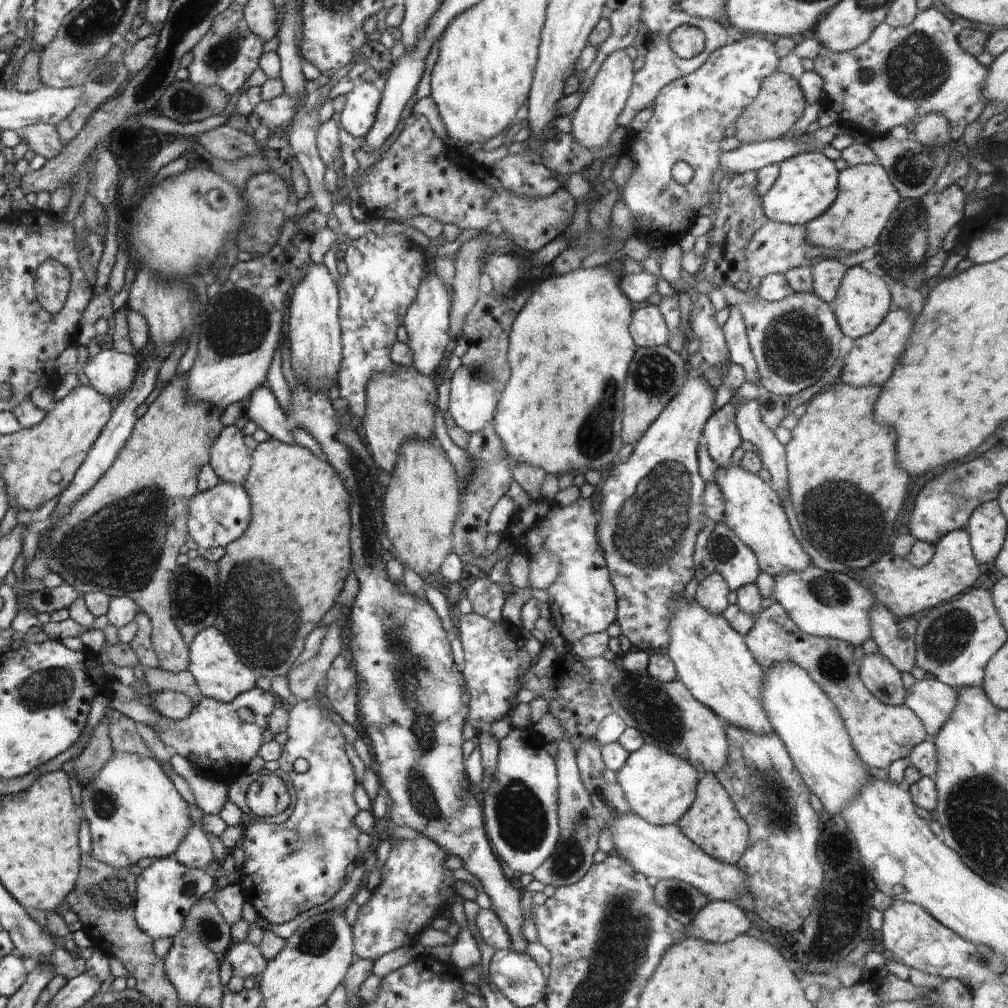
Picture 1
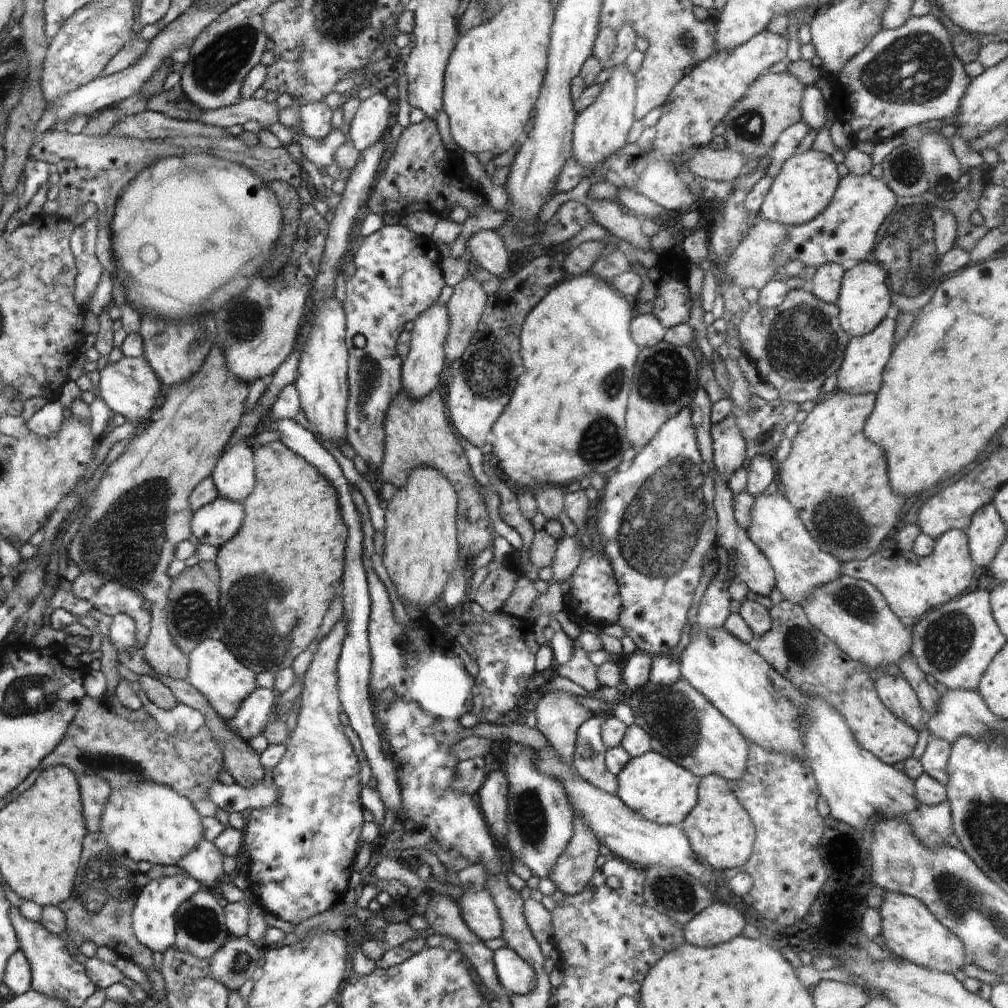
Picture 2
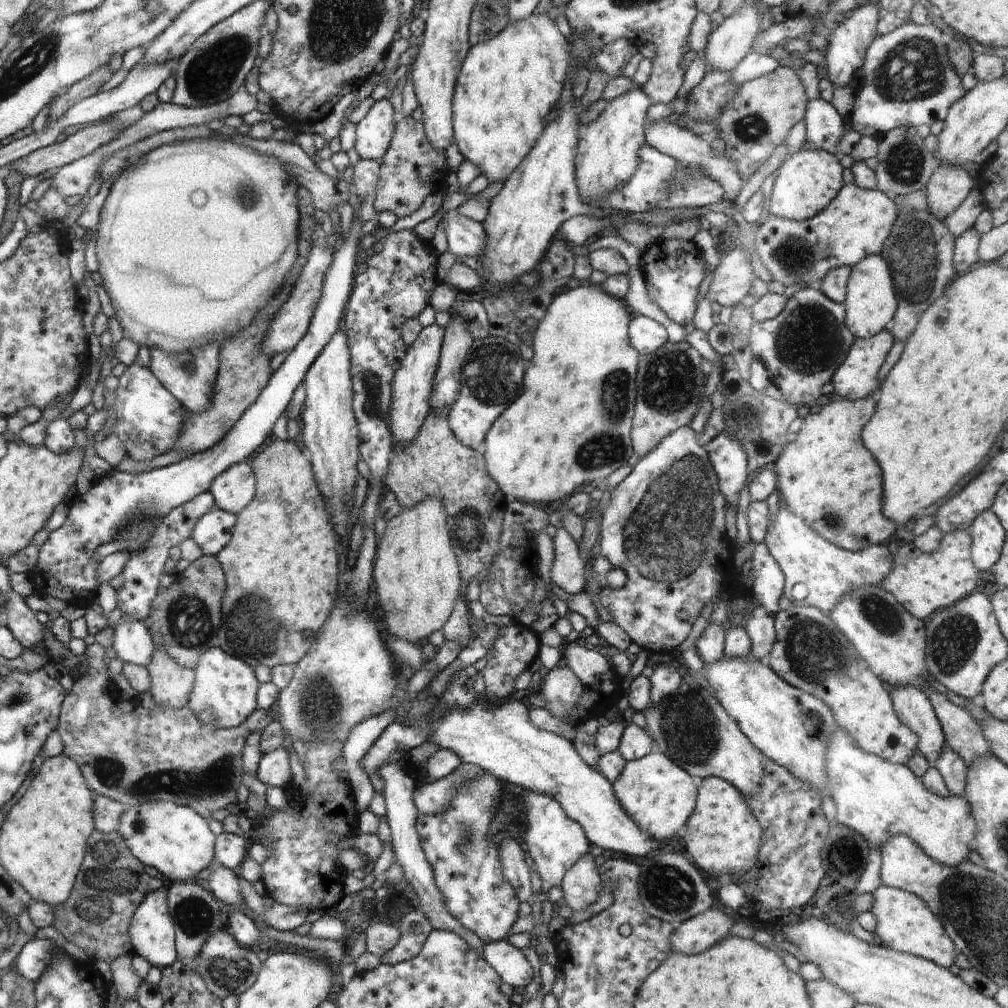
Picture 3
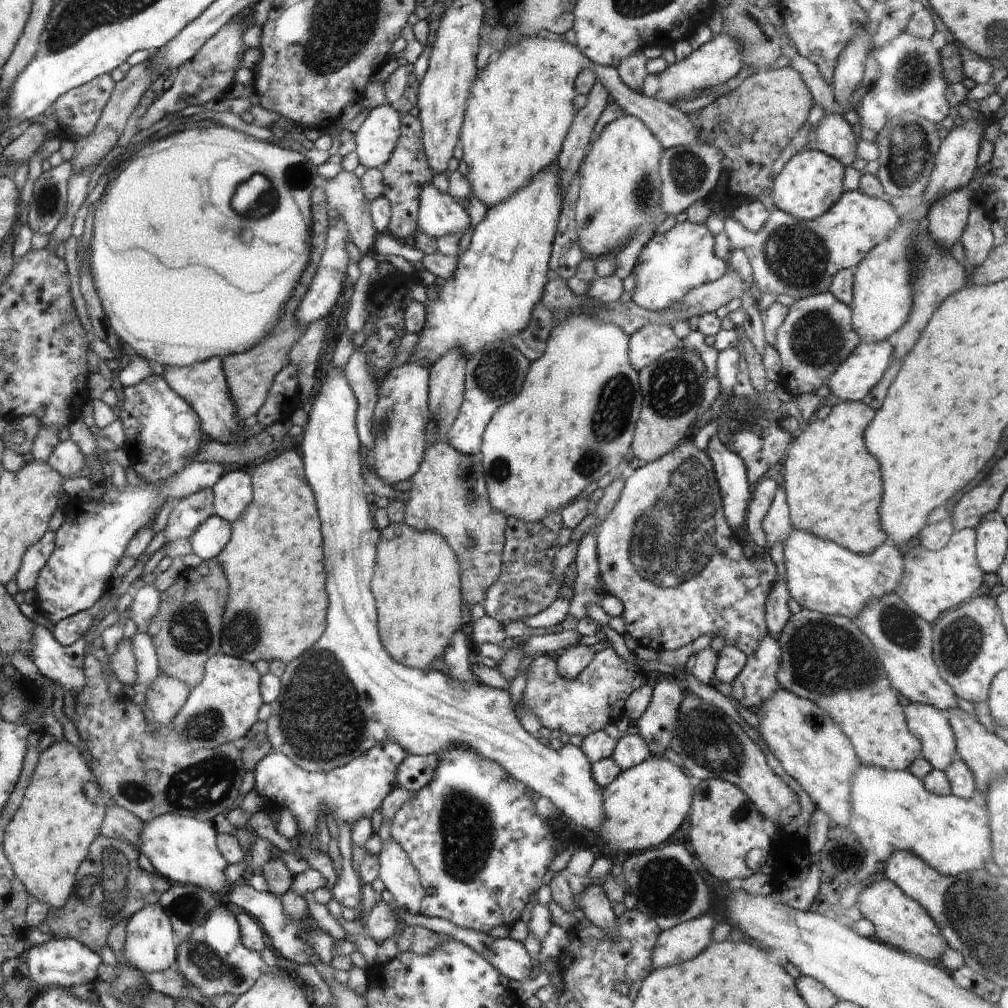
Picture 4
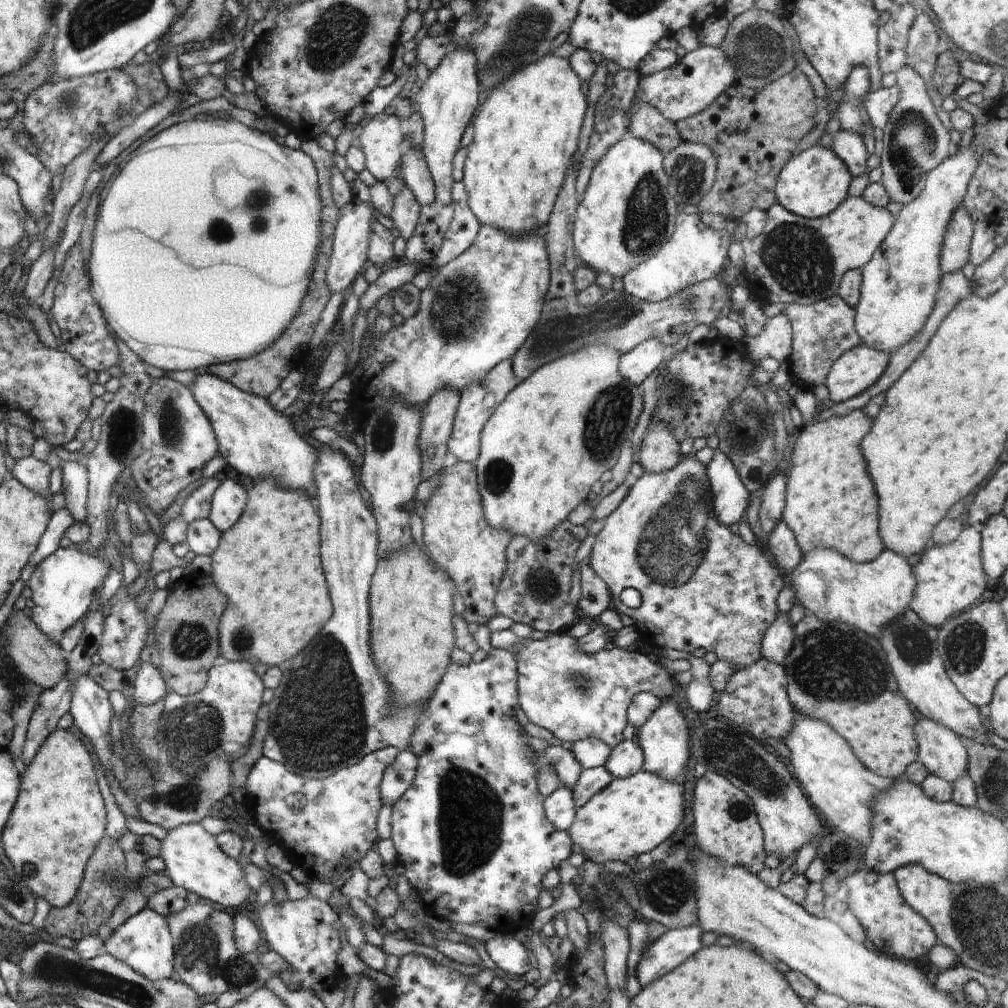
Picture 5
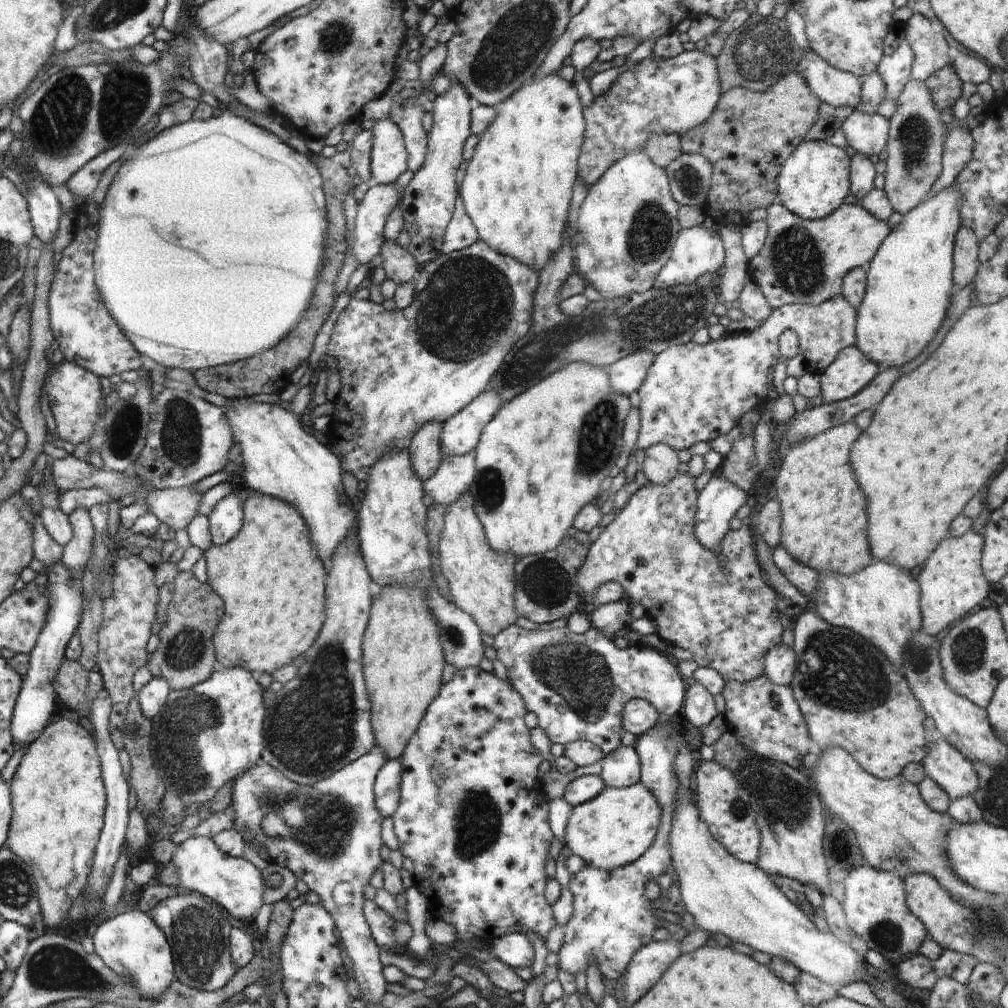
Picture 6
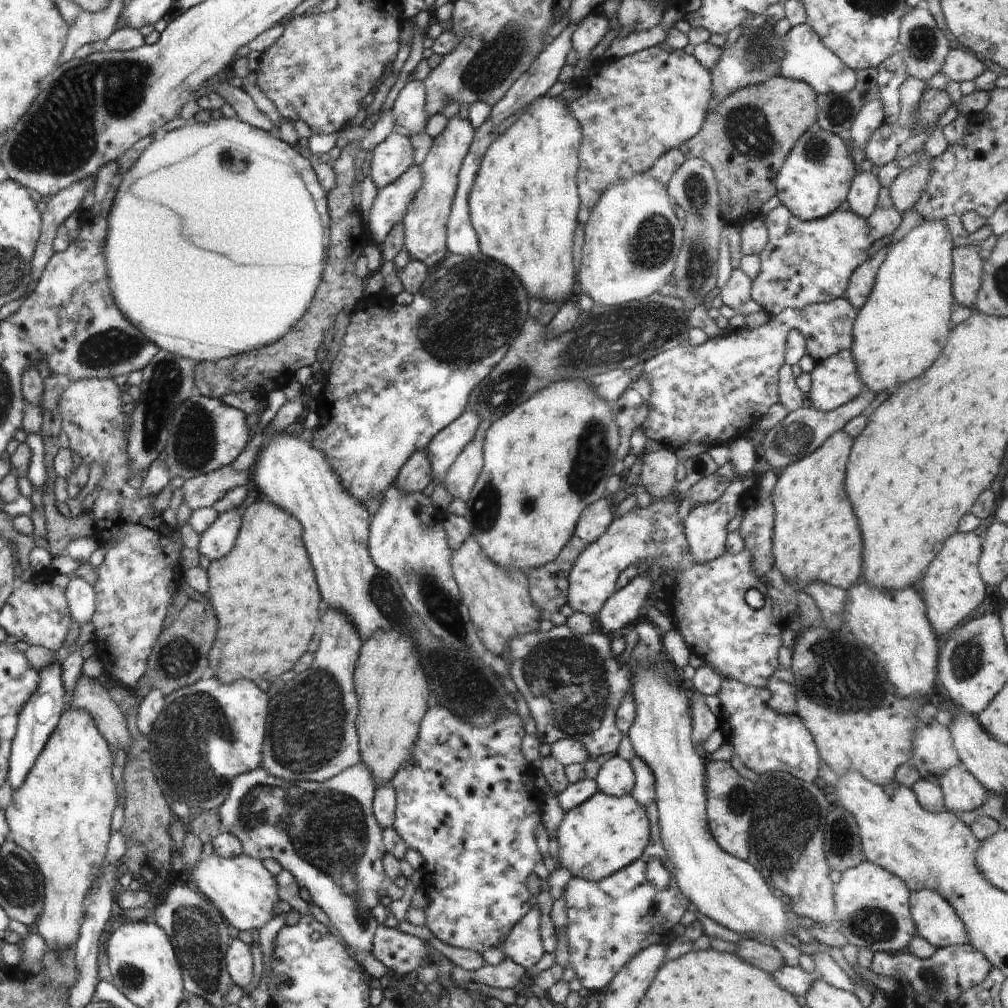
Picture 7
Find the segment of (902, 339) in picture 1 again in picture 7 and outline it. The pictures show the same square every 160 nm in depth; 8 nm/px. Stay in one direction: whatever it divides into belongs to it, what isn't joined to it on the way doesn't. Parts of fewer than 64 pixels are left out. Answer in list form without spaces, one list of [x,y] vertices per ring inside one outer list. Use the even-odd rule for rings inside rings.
[[[848,349],[817,363],[811,372],[811,379],[809,398],[812,406],[824,412],[849,403],[864,389],[852,351]]]

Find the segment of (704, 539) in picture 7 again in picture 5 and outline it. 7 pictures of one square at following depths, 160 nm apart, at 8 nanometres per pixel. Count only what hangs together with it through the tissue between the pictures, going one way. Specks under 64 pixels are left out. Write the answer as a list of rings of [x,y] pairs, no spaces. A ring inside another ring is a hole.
[[[716,448],[707,462],[706,473],[718,522],[728,527],[739,523],[745,517],[751,493],[744,486],[736,466],[722,450]]]

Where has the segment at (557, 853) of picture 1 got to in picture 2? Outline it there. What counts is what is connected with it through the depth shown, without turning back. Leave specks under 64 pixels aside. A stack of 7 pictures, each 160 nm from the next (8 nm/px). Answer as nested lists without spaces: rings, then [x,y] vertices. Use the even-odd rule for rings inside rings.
[[[563,691],[542,694],[535,712],[538,731],[548,739],[562,762],[573,764],[579,727],[594,714],[574,694]],[[573,812],[574,834],[566,846],[566,850],[558,856],[554,870],[548,874],[548,878],[555,884],[558,890],[572,897],[586,888],[592,874],[596,872],[596,860],[600,844],[594,832],[578,818]]]

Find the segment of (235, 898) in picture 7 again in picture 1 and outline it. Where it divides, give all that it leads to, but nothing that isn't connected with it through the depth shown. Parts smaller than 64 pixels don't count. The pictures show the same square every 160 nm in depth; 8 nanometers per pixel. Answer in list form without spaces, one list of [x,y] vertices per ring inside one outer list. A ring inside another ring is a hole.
[[[119,753],[110,757],[104,768],[98,772],[98,776],[81,786],[80,806],[89,824],[92,854],[112,868],[134,866],[138,860],[146,857],[173,857],[178,846],[184,842],[192,826],[192,820],[188,804],[182,800],[181,794],[178,794],[177,787],[172,782],[164,768],[160,768],[160,764],[152,757],[138,753]]]

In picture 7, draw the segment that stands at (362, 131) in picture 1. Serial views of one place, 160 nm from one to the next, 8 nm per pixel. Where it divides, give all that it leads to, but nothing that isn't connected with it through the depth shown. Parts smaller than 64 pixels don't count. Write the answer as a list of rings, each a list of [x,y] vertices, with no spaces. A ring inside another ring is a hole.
[[[399,129],[389,134],[372,151],[370,176],[377,190],[382,190],[414,164],[414,147]]]

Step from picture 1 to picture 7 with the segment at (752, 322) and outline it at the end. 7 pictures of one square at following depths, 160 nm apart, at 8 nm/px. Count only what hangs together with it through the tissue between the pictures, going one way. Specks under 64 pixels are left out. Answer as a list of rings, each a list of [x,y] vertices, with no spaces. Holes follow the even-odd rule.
[[[844,296],[842,298],[831,300],[825,303],[806,305],[801,309],[786,309],[774,315],[771,319],[766,321],[762,326],[755,329],[741,328],[732,331],[726,331],[716,337],[709,338],[704,344],[700,346],[692,346],[690,343],[687,346],[675,346],[674,348],[665,350],[664,352],[654,355],[647,361],[642,363],[641,374],[647,378],[651,386],[651,395],[649,396],[649,411],[643,422],[643,427],[646,436],[650,440],[656,440],[667,444],[669,448],[674,451],[684,446],[688,442],[699,442],[704,446],[729,444],[736,438],[745,435],[761,416],[764,416],[773,404],[777,403],[777,376],[779,375],[779,368],[785,363],[785,346],[787,334],[789,330],[796,329],[801,332],[805,338],[805,345],[807,354],[810,355],[817,363],[821,363],[829,356],[840,352],[841,350],[851,350],[853,343],[853,322],[856,318],[857,311],[850,301]]]

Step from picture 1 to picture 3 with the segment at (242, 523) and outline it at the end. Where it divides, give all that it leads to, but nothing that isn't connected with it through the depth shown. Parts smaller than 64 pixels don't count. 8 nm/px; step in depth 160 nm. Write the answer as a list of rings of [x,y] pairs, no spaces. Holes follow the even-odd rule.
[[[216,506],[196,521],[191,539],[204,555],[218,555],[232,540],[237,515]]]

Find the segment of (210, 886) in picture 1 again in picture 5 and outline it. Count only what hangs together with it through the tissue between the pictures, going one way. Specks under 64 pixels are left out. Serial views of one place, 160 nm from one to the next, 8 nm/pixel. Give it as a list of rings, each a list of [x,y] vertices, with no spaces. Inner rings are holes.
[[[145,907],[136,916],[126,920],[124,925],[118,926],[106,940],[100,936],[90,936],[78,941],[72,950],[80,954],[84,960],[92,960],[99,955],[110,954],[116,960],[124,962],[132,970],[142,974],[149,980],[171,979],[173,976],[174,940],[166,918],[153,909]]]

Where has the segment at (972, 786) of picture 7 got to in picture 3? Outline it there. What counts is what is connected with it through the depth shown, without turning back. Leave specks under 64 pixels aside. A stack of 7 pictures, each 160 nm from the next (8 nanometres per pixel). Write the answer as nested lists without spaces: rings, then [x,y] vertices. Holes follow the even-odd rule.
[[[898,687],[891,699],[897,717],[918,737],[918,750],[933,765],[946,744],[944,731],[926,692],[914,687]]]

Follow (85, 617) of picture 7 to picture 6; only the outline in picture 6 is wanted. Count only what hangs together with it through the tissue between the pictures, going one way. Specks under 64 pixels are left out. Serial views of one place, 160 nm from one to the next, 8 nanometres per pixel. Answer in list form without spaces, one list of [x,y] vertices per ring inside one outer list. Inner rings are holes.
[[[78,507],[69,514],[74,536],[63,547],[62,564],[69,571],[71,579],[80,579],[84,567],[91,558],[91,543],[93,540],[93,524],[88,510]]]

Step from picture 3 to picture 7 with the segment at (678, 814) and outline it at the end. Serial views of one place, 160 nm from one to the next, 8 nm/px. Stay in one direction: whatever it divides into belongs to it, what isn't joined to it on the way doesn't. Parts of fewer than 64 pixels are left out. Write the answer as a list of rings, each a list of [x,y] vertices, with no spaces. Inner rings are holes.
[[[596,791],[580,806],[565,813],[562,822],[558,825],[556,838],[559,846],[559,866],[567,868],[573,877],[587,881],[598,882],[611,874],[626,868],[639,856],[642,856],[649,837],[649,820],[645,808],[630,795],[615,797]]]

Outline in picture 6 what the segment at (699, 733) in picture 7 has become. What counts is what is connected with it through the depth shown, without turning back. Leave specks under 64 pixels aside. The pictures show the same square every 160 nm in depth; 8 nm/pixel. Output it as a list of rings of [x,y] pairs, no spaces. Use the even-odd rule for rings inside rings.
[[[700,683],[687,687],[683,704],[686,720],[701,729],[717,715],[714,697]]]

